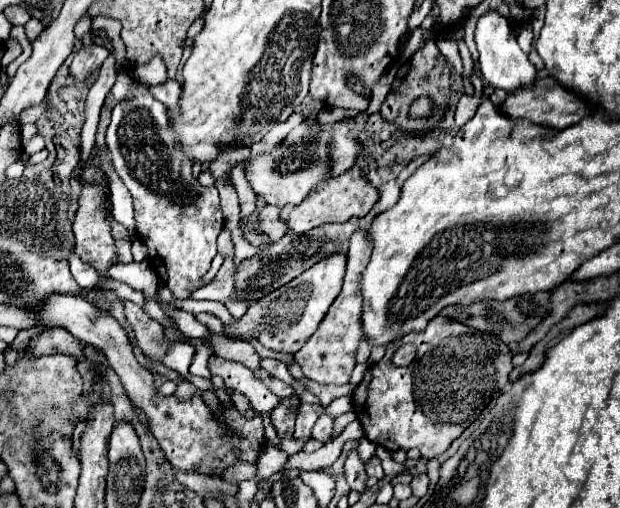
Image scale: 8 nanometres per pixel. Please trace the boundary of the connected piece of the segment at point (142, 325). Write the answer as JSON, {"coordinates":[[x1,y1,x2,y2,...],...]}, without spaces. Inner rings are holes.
{"coordinates":[[125,302,125,314,127,314,127,320,131,322,131,326,133,326,133,330,135,330,137,346,141,348,141,352,143,352,145,356,149,356,151,360,155,360,157,364,163,364,163,366,167,366,167,368,179,372,181,376,193,383,198,390,215,392,217,398,219,398,221,402,225,402,225,404,231,402,231,398,227,396,227,392,222,389,215,389,210,379,193,376,189,373,189,364,191,364,191,360,193,360,193,354,195,354,195,348,193,348,191,344,187,344,187,342,171,342,171,340,167,340,167,338,165,338,165,330,163,330,163,326,161,326,157,320,153,320,151,316,147,316,147,314,145,314,137,304,133,304,133,302]]}

